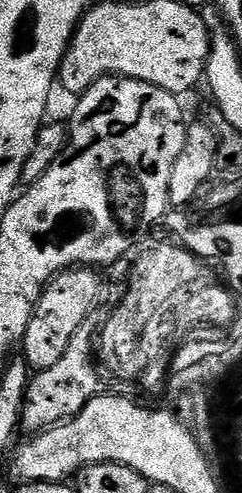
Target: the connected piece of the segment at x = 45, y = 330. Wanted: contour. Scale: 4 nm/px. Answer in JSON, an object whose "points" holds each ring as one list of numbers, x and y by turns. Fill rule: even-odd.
{"points":[[85,265,60,274,50,281,42,290,42,296,36,301,32,317,28,321,28,329,20,344,21,358,31,372,52,369,60,357,68,353,68,345,72,345,72,337,76,337,76,329,86,320,94,308,99,306,103,280,98,279,99,272]]}

